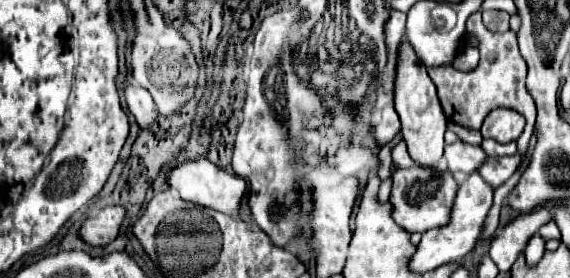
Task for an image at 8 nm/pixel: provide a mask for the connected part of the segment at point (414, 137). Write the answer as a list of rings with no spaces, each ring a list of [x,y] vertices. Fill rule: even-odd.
[[[406,37],[398,49],[398,63],[396,63],[396,79],[394,79],[394,109],[402,123],[402,139],[408,147],[408,153],[414,163],[422,165],[424,169],[436,169],[442,159],[444,149],[444,131],[446,131],[446,115],[442,113],[442,105],[434,83],[428,75],[426,65],[418,59],[414,49],[406,45]],[[420,63],[420,65],[418,65]]]

